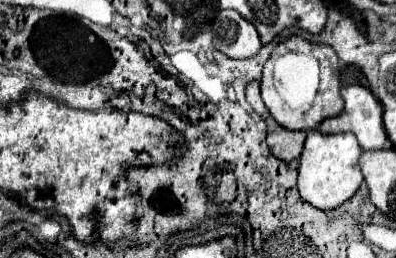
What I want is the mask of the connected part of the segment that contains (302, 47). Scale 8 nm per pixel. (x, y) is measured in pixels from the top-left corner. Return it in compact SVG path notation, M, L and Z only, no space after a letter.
M299 35L279 43L263 67L261 95L269 113L289 131L319 129L321 121L343 109L339 81L339 59L329 45L309 43Z

